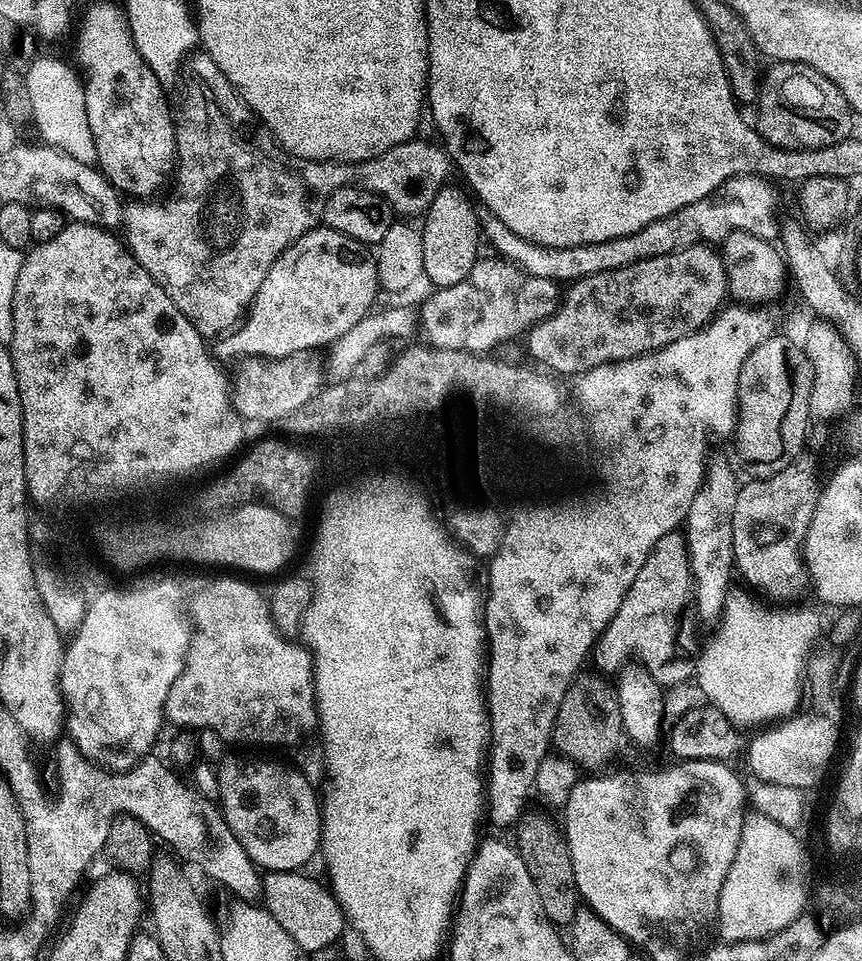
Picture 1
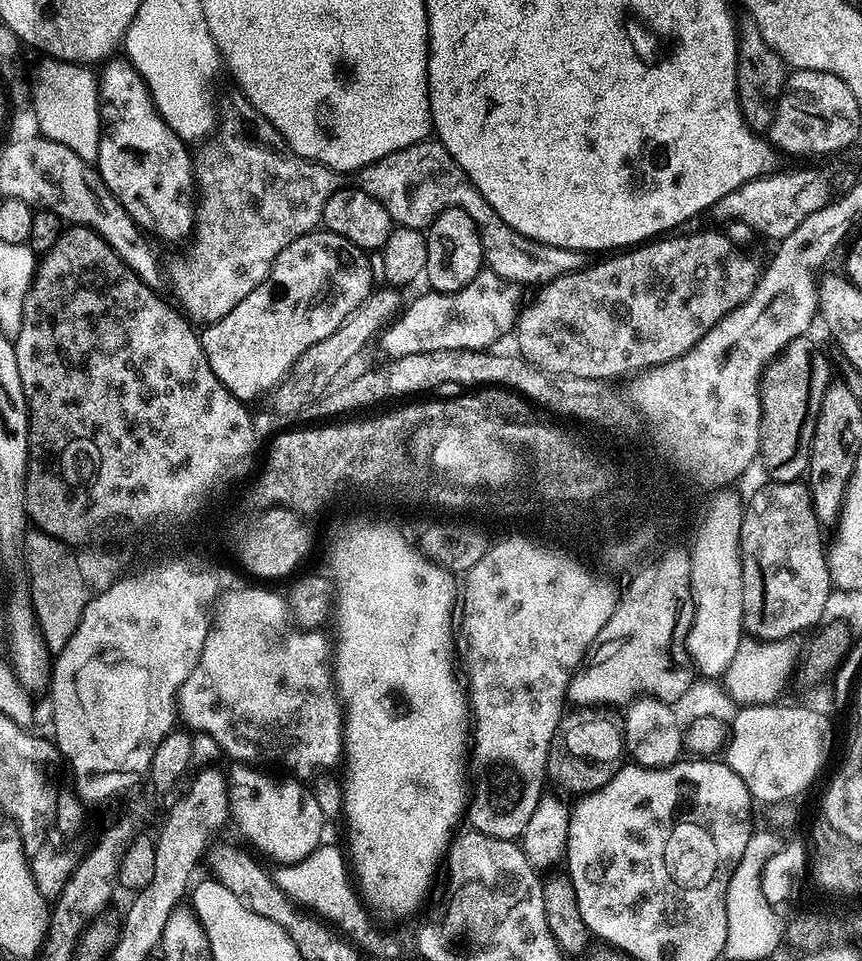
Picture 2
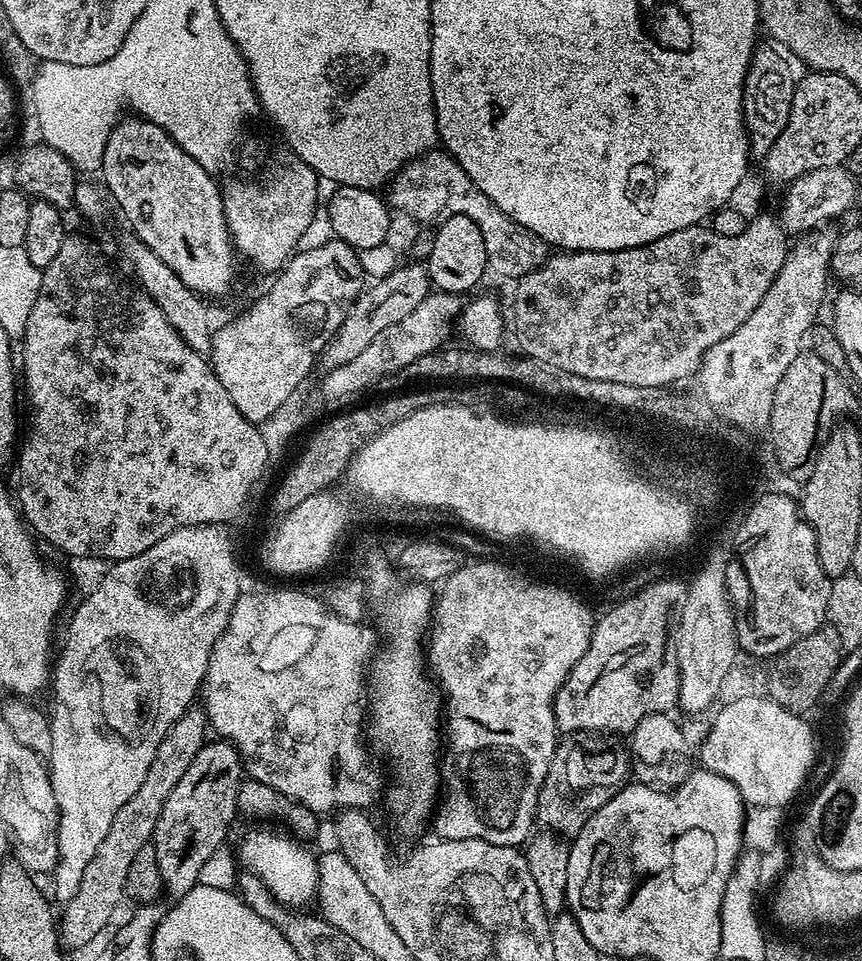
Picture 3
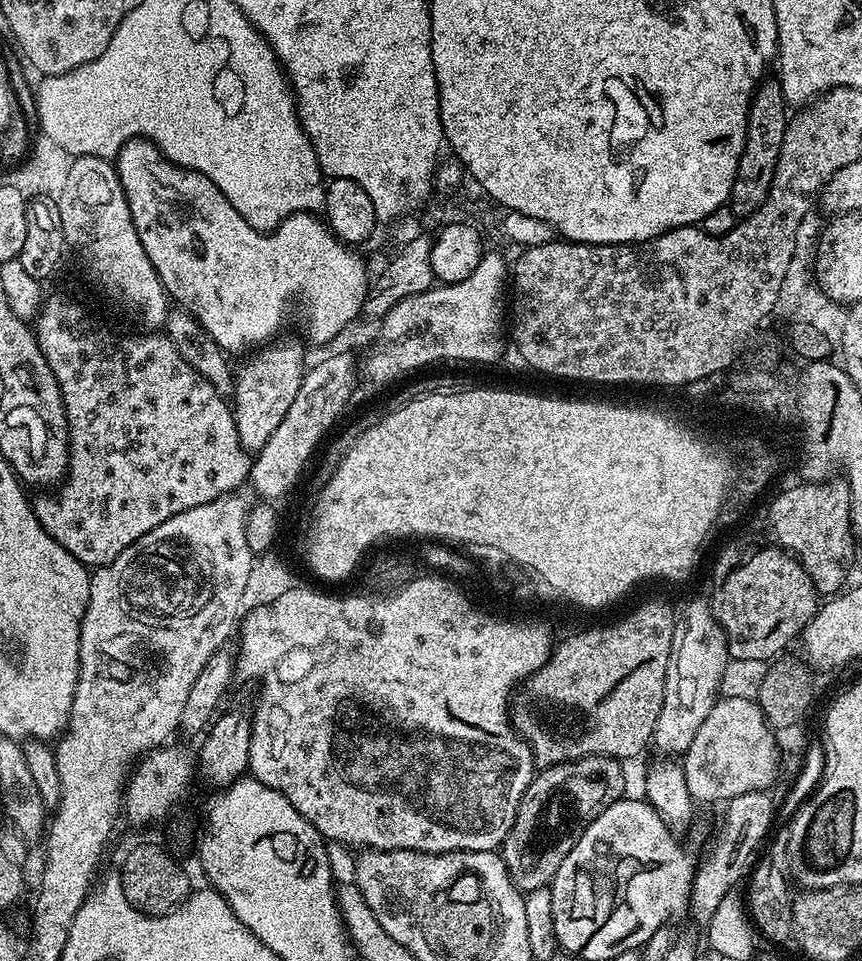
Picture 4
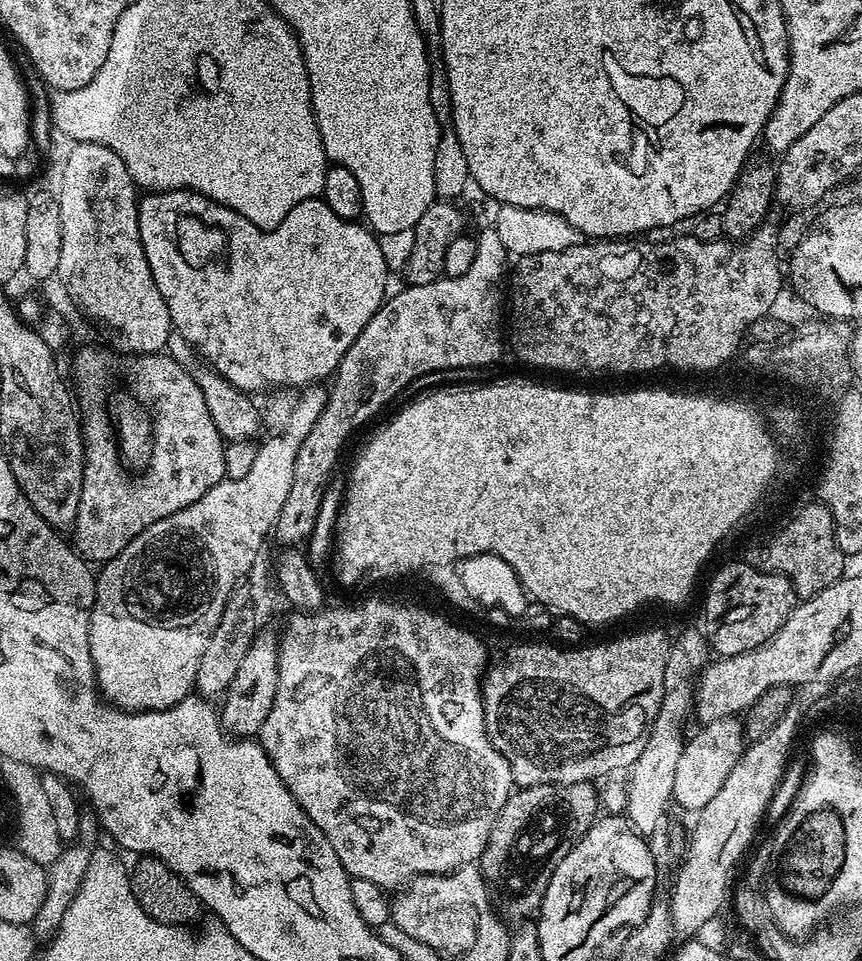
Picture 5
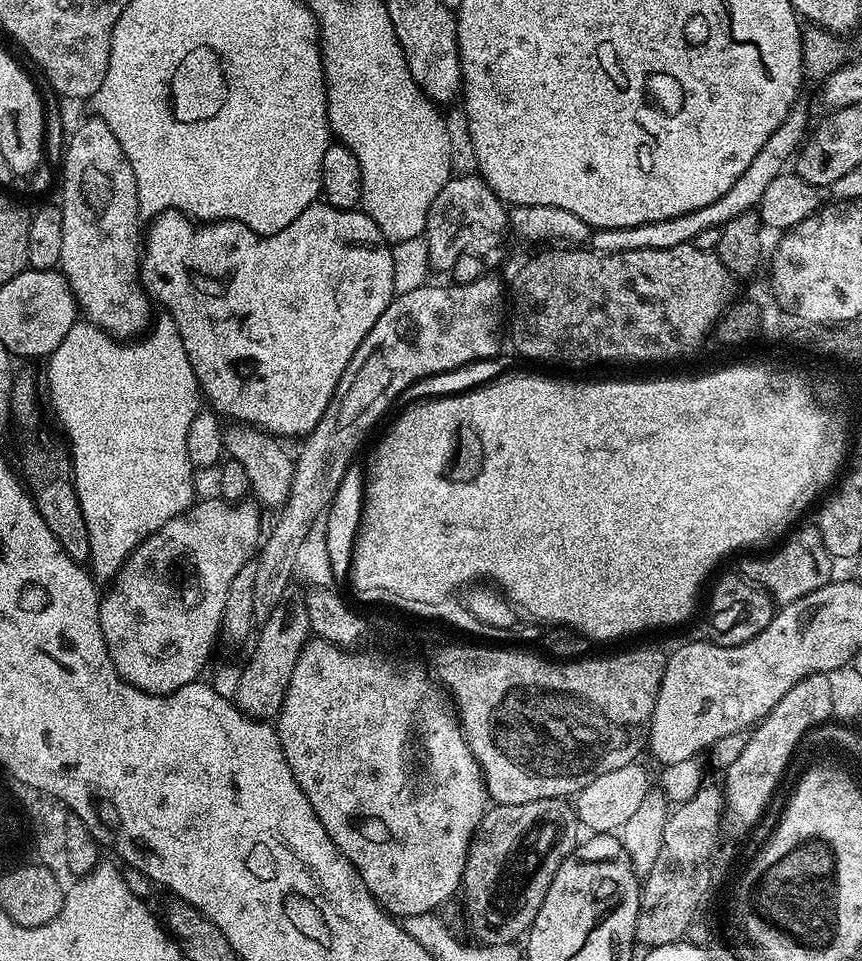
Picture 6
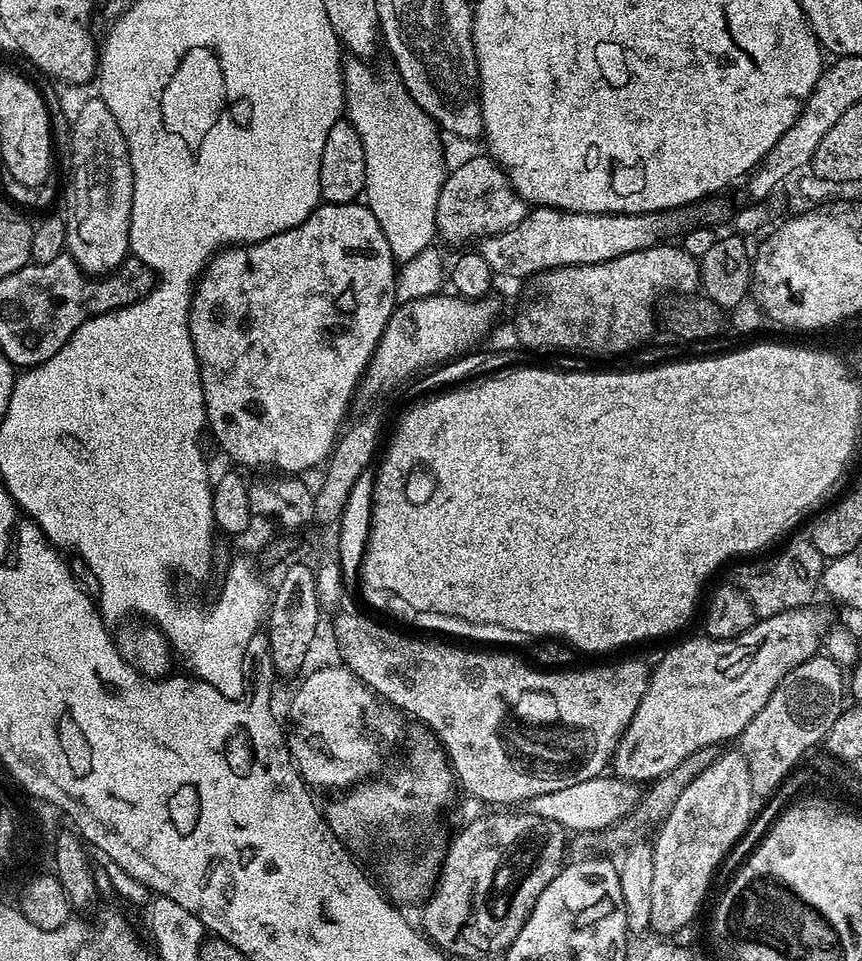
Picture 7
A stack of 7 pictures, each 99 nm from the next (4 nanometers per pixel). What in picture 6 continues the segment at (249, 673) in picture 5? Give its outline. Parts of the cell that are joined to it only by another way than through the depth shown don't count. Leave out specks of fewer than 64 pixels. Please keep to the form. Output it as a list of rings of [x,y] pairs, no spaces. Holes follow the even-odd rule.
[[[289,587],[279,599],[278,606],[271,611],[270,618],[259,625],[254,636],[256,645],[252,648],[252,657],[249,658],[248,665],[240,668],[234,703],[245,716],[251,716],[253,720],[264,722],[279,713],[284,705],[286,690],[290,686],[290,678],[294,674],[294,666],[310,639],[312,627],[306,595],[296,588]]]

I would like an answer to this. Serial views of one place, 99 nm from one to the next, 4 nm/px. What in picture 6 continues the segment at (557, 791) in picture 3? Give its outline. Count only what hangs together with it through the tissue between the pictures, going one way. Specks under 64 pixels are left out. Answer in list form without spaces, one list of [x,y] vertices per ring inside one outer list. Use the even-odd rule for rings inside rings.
[[[567,799],[496,804],[485,811],[464,866],[464,920],[480,942],[516,942],[534,922],[554,874],[575,850],[578,821]]]

